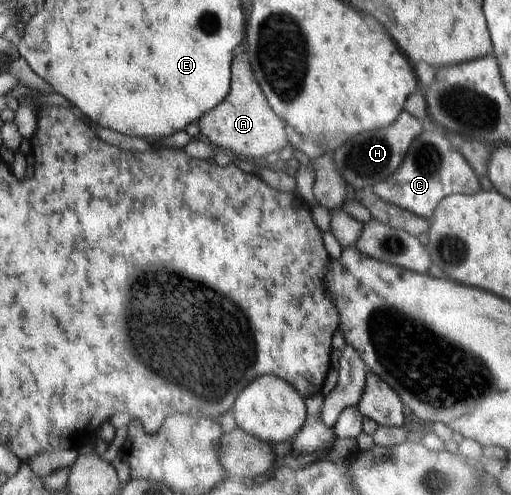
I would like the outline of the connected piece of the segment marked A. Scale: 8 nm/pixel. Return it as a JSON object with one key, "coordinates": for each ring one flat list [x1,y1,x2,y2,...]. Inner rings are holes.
{"coordinates":[[246,45,238,47,236,59,233,65,233,90,229,98,220,107,204,115,199,122,202,134,210,142,227,150,231,150,240,156,252,157,256,161,261,157,268,157,276,151,282,152,291,145,288,133,288,124,274,111,262,85,258,83,252,63,250,63,249,51]]}

